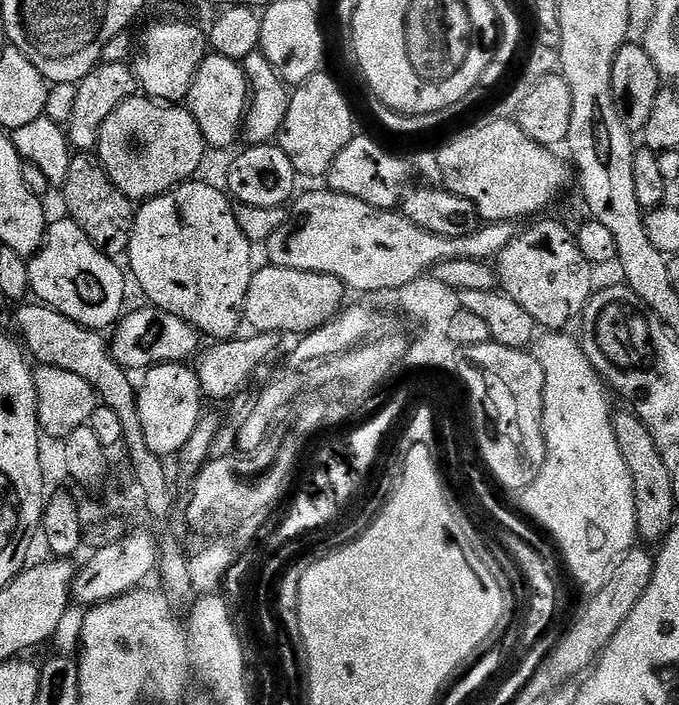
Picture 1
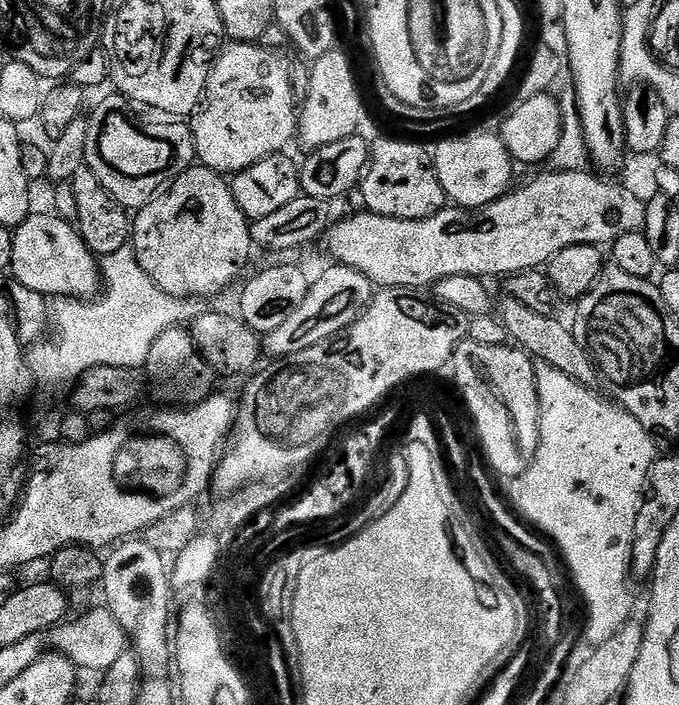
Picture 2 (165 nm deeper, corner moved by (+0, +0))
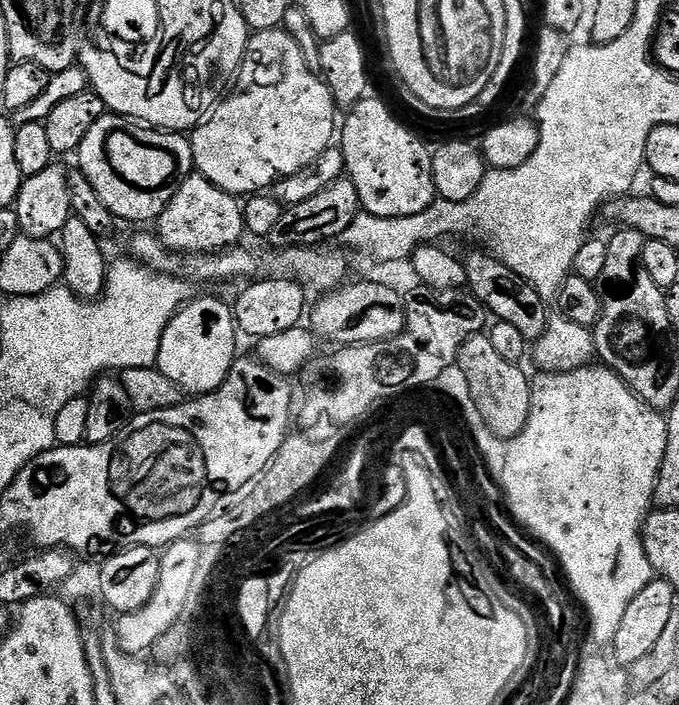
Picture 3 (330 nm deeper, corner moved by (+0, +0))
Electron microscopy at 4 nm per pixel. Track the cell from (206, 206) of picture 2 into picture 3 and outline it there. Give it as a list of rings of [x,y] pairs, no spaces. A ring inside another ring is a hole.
[[[199,174],[185,176],[155,221],[154,231],[171,252],[181,254],[219,252],[239,245],[240,235],[245,235],[242,204],[237,197],[214,186],[214,182],[210,182],[204,176]]]

